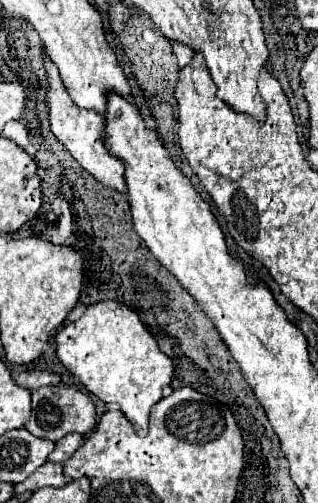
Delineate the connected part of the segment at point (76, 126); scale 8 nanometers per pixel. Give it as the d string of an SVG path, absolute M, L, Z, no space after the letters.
M43 49L43 61L45 61L45 71L47 71L47 97L45 97L45 103L47 103L47 111L49 111L49 123L51 123L51 133L67 147L67 151L73 155L73 159L89 173L93 175L97 181L101 181L103 185L115 189L115 191L125 191L125 185L123 185L123 163L119 163L119 159L111 157L111 153L103 147L103 141L101 141L101 135L103 135L103 115L93 111L93 109L81 109L77 107L61 77L59 77L59 71L57 67L51 63L51 59L47 57L45 49Z

